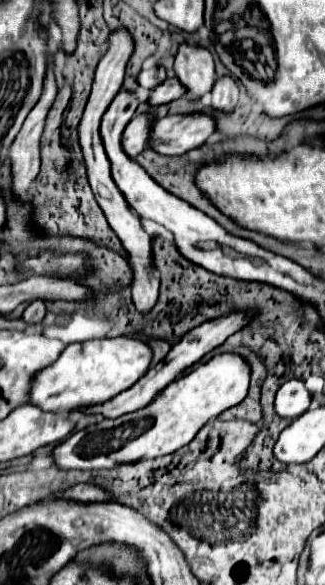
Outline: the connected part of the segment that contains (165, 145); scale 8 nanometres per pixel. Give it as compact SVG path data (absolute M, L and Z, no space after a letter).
M167 115L151 123L147 147L159 155L183 155L201 147L215 131L215 123L207 115Z

